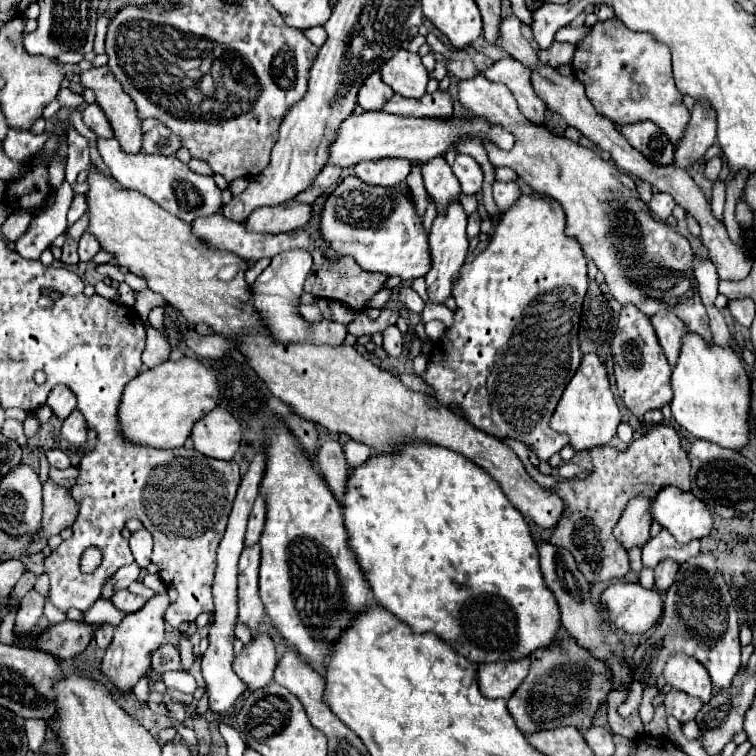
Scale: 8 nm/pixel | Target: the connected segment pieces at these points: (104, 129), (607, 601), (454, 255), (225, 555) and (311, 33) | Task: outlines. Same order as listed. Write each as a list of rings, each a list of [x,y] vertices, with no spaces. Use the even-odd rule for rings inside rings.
[[[88,104],[88,106],[84,108],[84,112],[82,112],[82,120],[84,120],[84,124],[86,124],[98,138],[100,138],[100,136],[104,136],[104,138],[112,138],[112,136],[114,136],[114,130],[112,130],[106,114],[102,112],[102,108],[100,108],[98,104]]]
[[[616,582],[602,594],[606,616],[628,634],[644,634],[662,618],[662,594],[642,588],[638,582]]]
[[[452,202],[444,212],[436,214],[430,228],[430,252],[432,252],[432,270],[426,274],[428,298],[444,304],[452,294],[452,280],[458,276],[460,266],[468,254],[468,236],[466,236],[466,212],[460,202]]]
[[[260,448],[260,452],[252,458],[250,468],[246,472],[246,476],[242,478],[242,484],[238,488],[230,518],[228,518],[228,528],[226,534],[220,542],[218,548],[218,570],[216,570],[216,578],[214,578],[214,600],[216,600],[216,612],[214,612],[214,620],[210,626],[210,646],[202,656],[202,674],[206,680],[206,690],[210,696],[210,710],[214,712],[224,712],[230,710],[242,694],[246,694],[248,684],[244,680],[240,680],[236,676],[236,672],[232,670],[232,660],[234,660],[234,650],[232,650],[232,640],[234,640],[234,622],[238,618],[238,588],[236,588],[236,576],[238,576],[238,558],[240,552],[244,548],[244,534],[246,534],[246,524],[248,524],[248,516],[252,510],[252,504],[258,496],[260,490],[260,480],[266,472],[266,454],[264,448]]]
[[[324,26],[308,28],[308,30],[306,30],[306,38],[308,38],[310,42],[314,42],[314,44],[320,48],[320,44],[326,42],[326,30],[324,30]]]

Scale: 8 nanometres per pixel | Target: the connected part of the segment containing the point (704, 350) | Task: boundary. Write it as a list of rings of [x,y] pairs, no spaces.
[[[686,332],[680,360],[672,372],[672,390],[672,416],[688,434],[736,452],[750,444],[750,378],[732,348],[708,346],[696,334]]]

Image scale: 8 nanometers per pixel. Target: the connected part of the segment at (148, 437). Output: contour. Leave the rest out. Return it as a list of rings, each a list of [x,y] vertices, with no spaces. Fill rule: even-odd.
[[[196,358],[166,360],[156,368],[140,372],[124,388],[118,420],[126,440],[152,448],[178,448],[188,440],[192,426],[218,404],[218,378],[212,366]]]

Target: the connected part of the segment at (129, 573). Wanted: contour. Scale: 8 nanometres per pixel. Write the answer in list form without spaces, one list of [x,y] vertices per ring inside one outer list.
[[[136,562],[128,564],[128,566],[122,566],[116,576],[112,576],[106,584],[104,584],[104,590],[102,590],[102,596],[104,598],[110,598],[114,590],[120,590],[120,588],[128,588],[128,584],[136,582],[140,576],[140,566]]]

